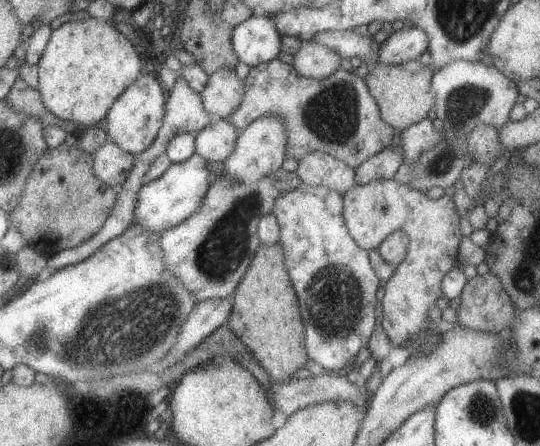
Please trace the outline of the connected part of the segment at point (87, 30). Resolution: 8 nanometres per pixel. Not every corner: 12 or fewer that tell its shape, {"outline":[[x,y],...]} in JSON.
{"outline":[[95,17],[52,30],[36,65],[44,107],[101,125],[139,56]]}

